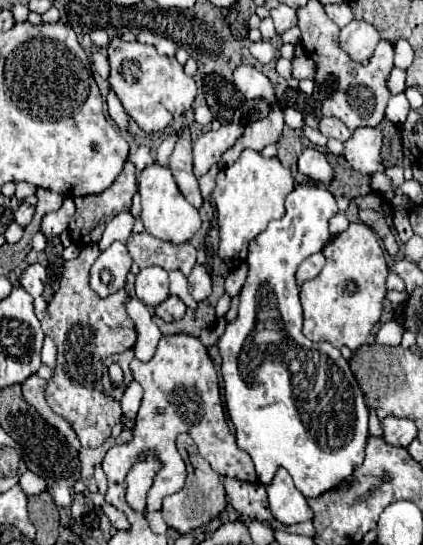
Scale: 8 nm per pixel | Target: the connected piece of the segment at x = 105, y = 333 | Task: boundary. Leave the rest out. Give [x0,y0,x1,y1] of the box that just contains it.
[22,244,136,492]

